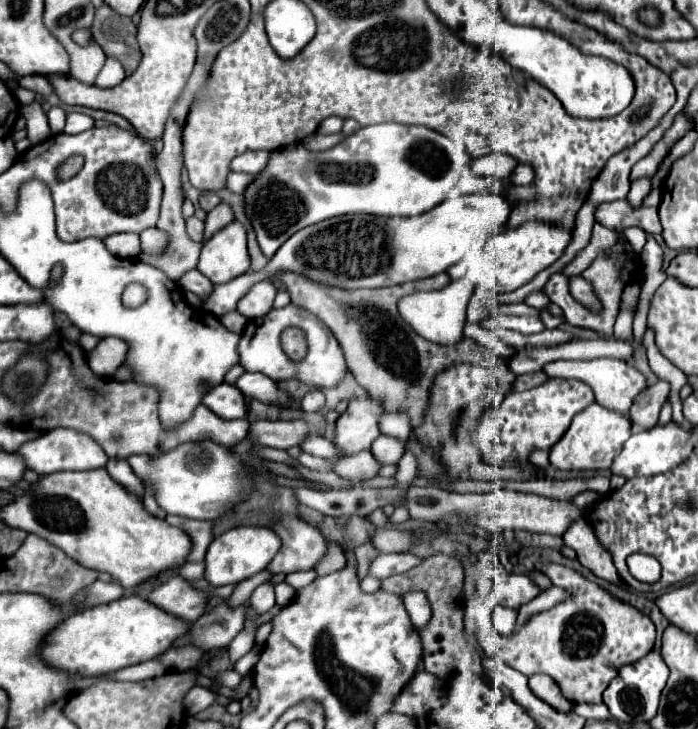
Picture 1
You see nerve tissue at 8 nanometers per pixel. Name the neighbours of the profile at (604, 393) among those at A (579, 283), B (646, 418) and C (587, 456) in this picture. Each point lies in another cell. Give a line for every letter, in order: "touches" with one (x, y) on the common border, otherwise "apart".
A: apart
B: touches (635, 398)
C: touches (610, 409)

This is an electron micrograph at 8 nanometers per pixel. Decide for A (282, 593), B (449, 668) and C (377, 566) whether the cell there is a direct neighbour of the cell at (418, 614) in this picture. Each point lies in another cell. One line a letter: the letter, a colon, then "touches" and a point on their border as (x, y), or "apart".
A: apart
B: touches (428, 604)
C: apart

